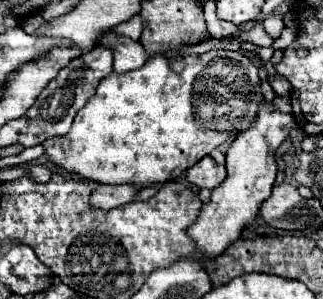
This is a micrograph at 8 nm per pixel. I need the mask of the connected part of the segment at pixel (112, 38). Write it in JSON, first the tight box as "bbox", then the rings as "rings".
{"bbox":[100,32,148,74],"rings":[[[114,32],[104,34],[100,44],[112,46],[112,50],[114,50],[114,72],[116,74],[136,70],[136,68],[144,66],[144,62],[148,60],[148,54],[144,52],[140,42],[128,40],[128,38],[118,38]]]}

